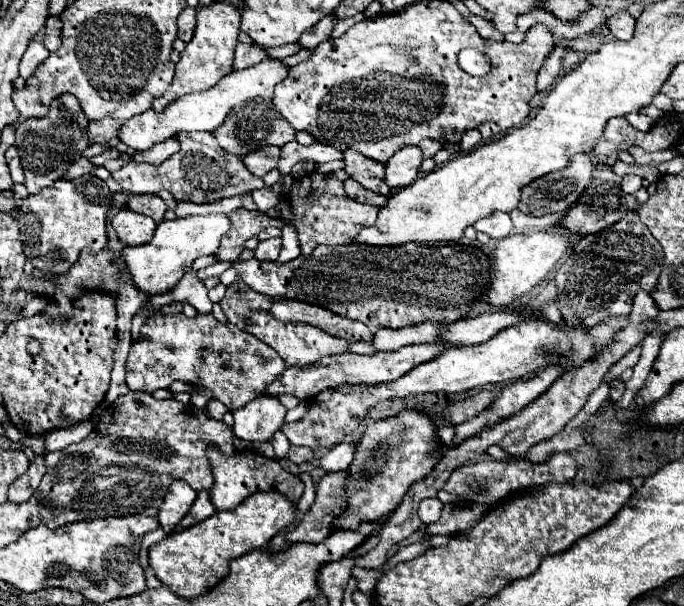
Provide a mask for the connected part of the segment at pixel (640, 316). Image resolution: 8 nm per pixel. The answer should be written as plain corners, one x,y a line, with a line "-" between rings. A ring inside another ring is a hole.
643,290
637,292
637,296
633,300
633,310
629,314
629,322
633,322
633,324
645,324
647,320
653,320
657,314
659,314
659,310
653,304
651,296
647,292
643,292

